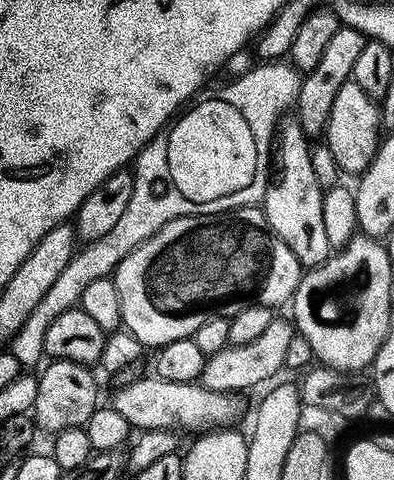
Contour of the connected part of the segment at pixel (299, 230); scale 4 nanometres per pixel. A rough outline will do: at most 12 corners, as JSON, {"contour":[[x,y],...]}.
{"contour":[[310,146],[274,148],[261,206],[307,269],[333,254]]}

